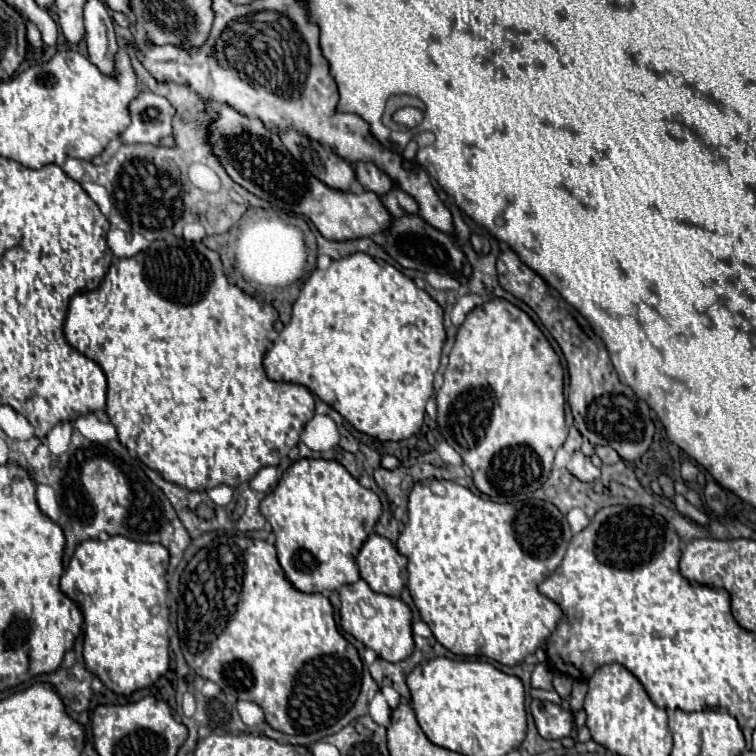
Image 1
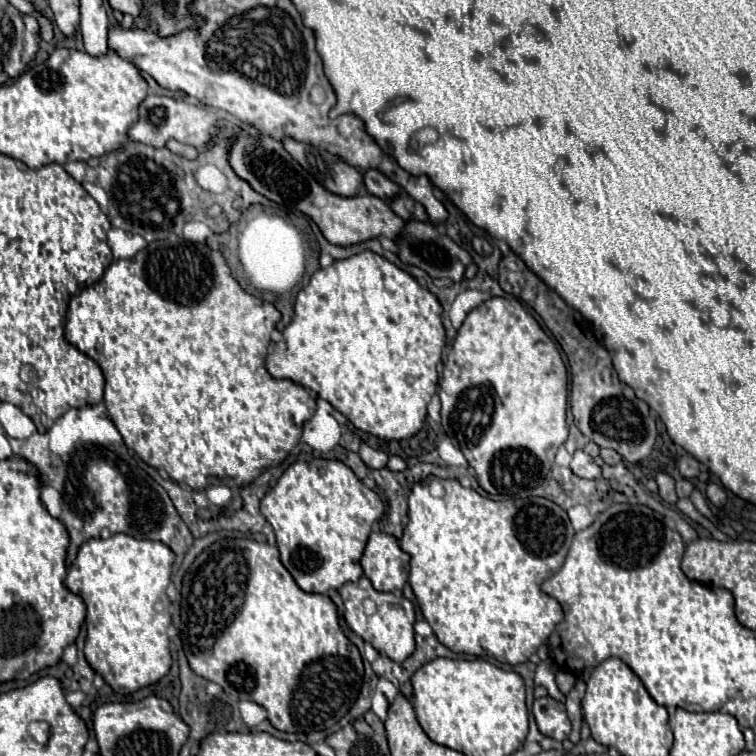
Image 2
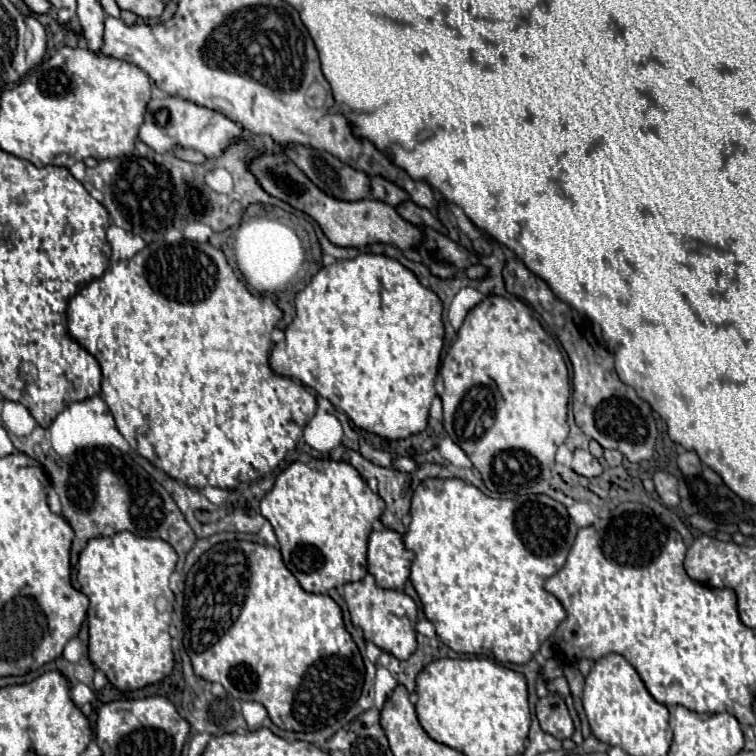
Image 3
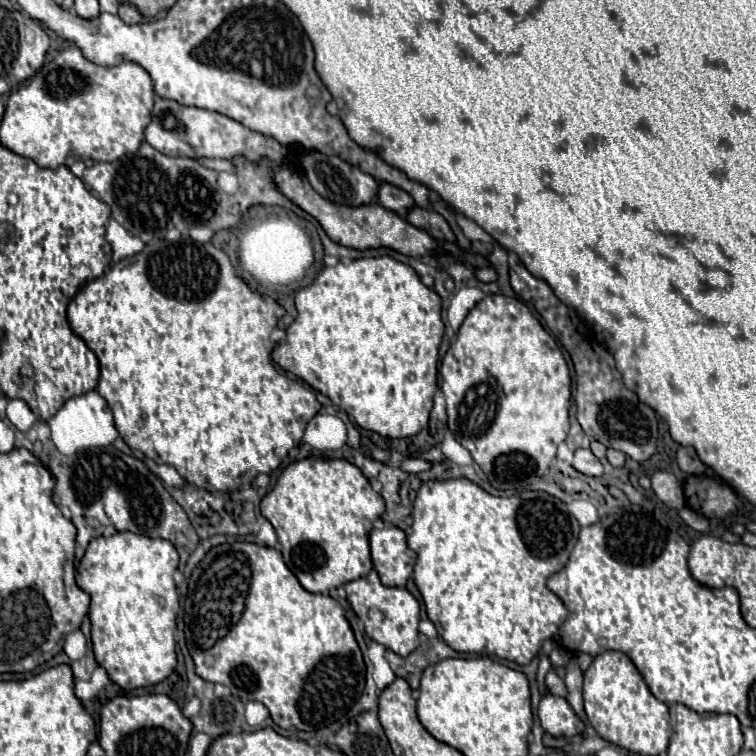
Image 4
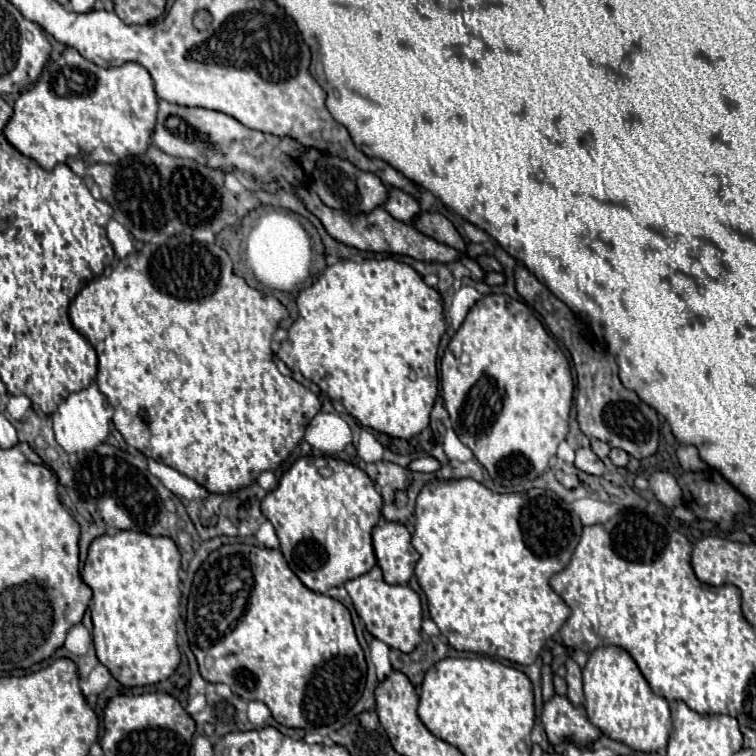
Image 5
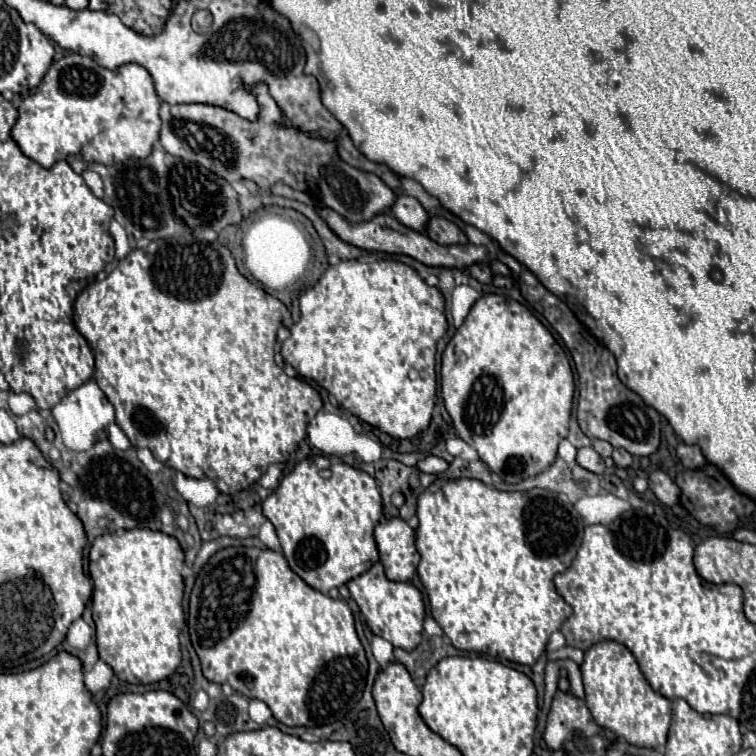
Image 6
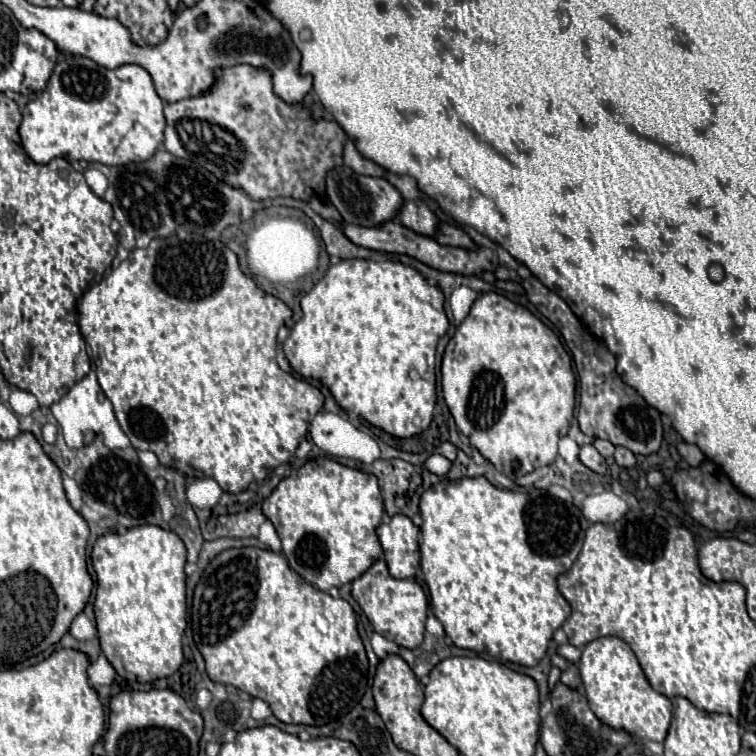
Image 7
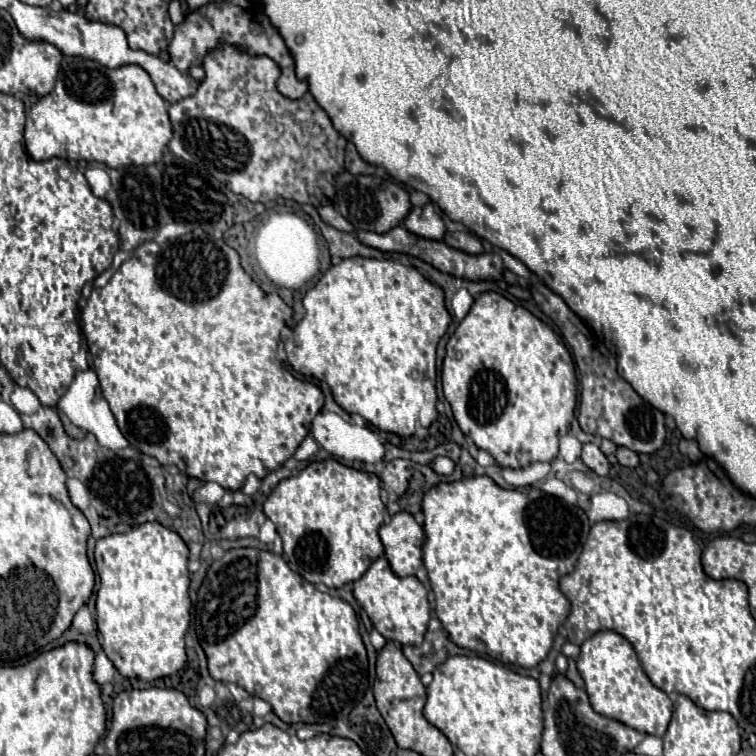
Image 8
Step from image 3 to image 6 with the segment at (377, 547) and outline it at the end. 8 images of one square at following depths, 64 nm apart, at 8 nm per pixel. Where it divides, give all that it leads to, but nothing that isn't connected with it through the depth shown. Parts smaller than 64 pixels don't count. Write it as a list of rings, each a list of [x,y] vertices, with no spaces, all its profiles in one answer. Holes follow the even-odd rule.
[[[390,518],[376,526],[374,538],[388,580],[408,582],[420,562],[414,546],[414,530],[402,518]]]

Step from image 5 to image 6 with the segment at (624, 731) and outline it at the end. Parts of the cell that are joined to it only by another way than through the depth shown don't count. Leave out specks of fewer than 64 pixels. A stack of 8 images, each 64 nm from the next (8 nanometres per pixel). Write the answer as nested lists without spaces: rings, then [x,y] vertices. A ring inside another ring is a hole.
[[[612,640],[598,642],[586,650],[584,664],[580,666],[586,690],[586,706],[596,724],[624,738],[628,744],[642,748],[658,748],[666,744],[670,730],[670,700],[654,692],[638,668],[632,652]]]

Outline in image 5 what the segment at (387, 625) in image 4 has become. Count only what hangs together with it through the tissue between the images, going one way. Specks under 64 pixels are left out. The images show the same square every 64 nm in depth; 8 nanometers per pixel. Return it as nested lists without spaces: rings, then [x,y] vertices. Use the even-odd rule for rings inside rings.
[[[374,566],[368,574],[354,578],[346,582],[348,596],[352,598],[352,604],[356,608],[356,614],[364,620],[366,630],[378,638],[384,640],[394,650],[400,652],[412,652],[420,642],[420,622],[422,622],[422,606],[418,594],[408,586],[392,586],[386,584],[382,578],[382,572],[378,566]]]

